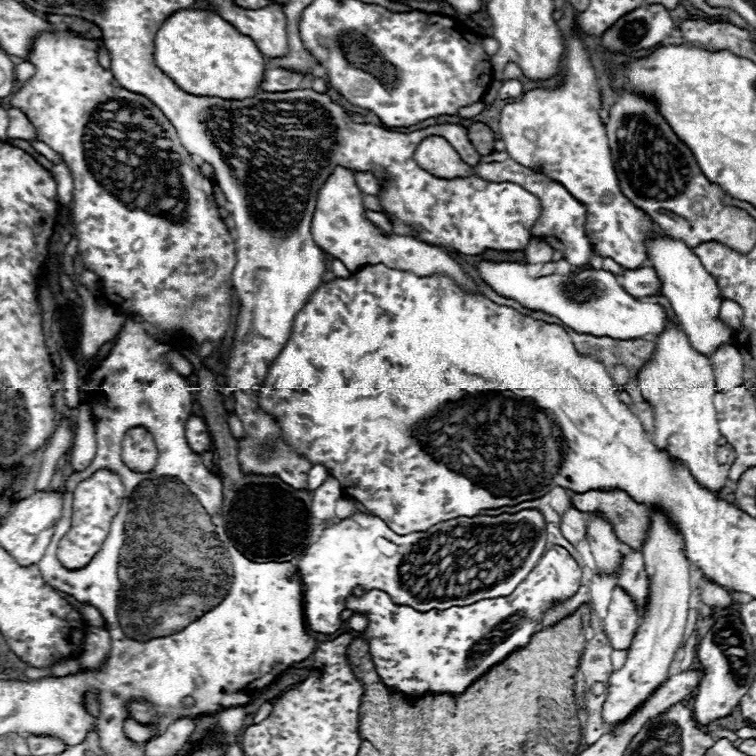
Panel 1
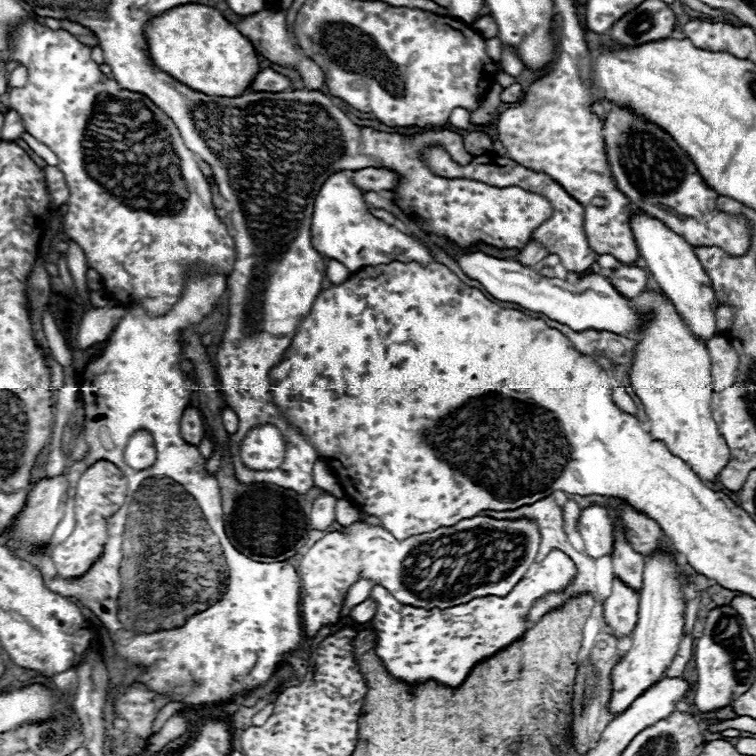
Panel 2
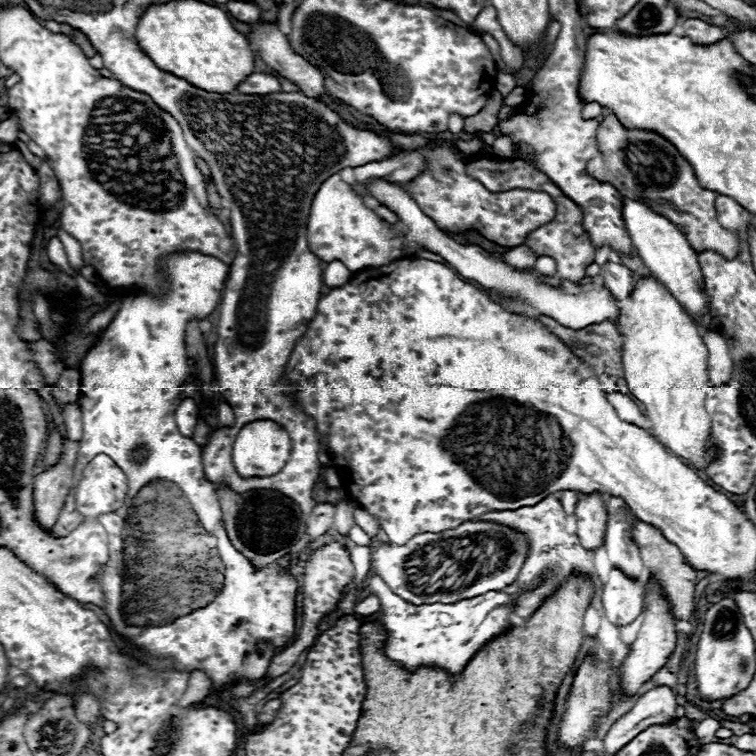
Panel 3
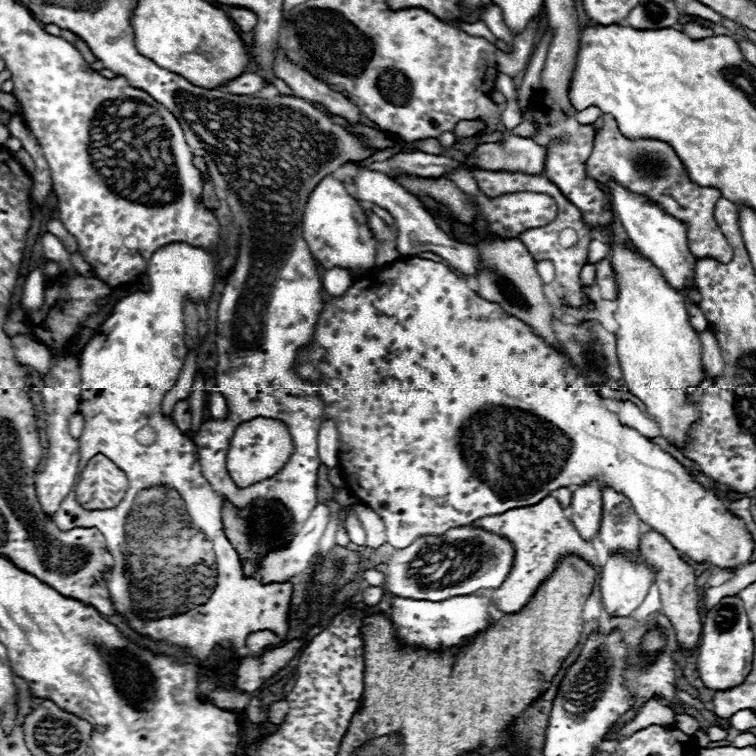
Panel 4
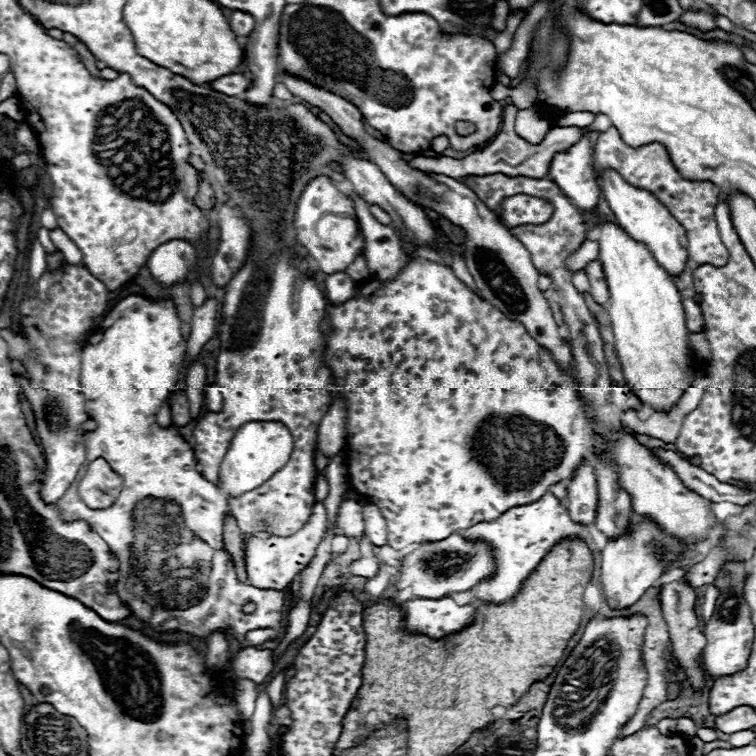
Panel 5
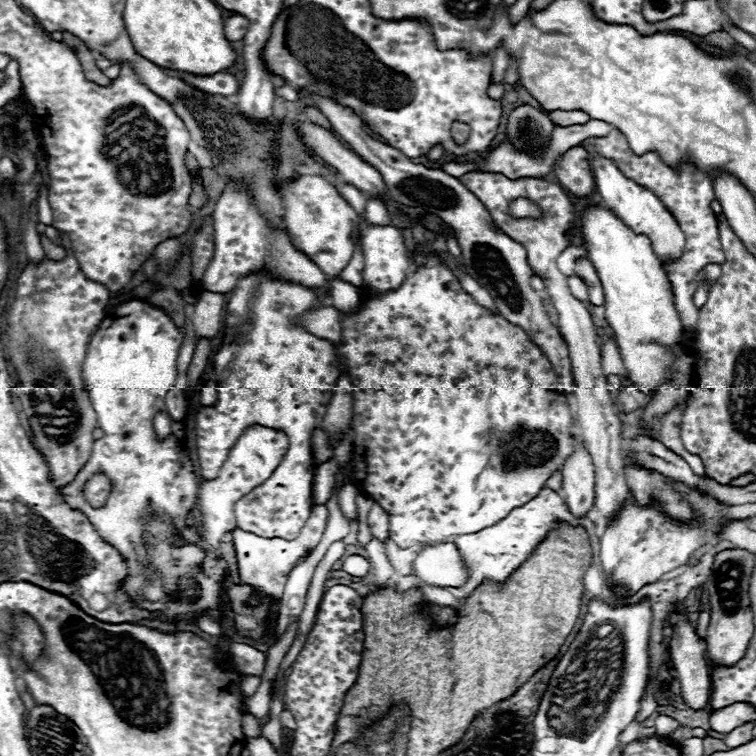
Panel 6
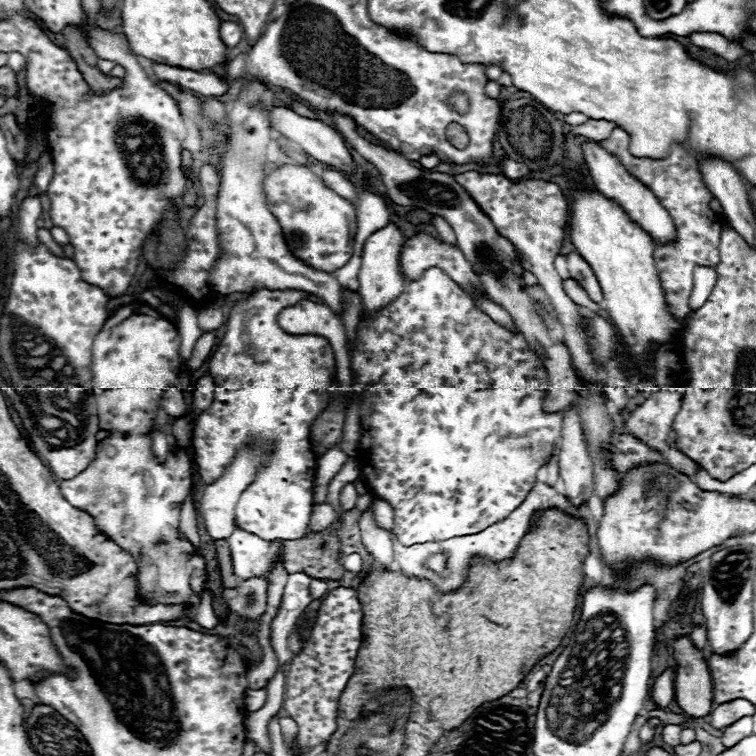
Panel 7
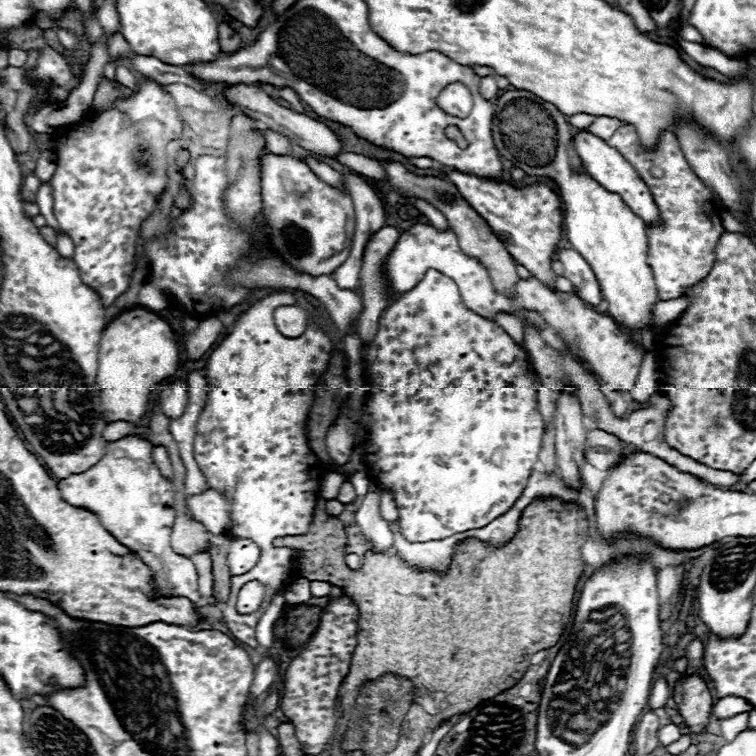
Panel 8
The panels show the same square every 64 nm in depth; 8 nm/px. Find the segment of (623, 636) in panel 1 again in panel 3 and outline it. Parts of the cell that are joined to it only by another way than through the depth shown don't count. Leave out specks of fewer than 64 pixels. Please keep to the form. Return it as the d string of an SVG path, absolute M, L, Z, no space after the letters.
M612 568L602 590L606 618L620 626L632 622L642 612L644 586L646 580L628 580L628 576L620 568Z

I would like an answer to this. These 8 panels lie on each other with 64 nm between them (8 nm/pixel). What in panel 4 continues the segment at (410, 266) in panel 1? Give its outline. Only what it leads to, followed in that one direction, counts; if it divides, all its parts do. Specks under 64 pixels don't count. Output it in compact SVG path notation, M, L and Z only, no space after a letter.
M326 176L318 182L318 186L310 192L310 198L306 202L304 218L302 218L302 236L314 256L316 262L324 270L330 270L334 266L338 268L356 268L364 266L370 268L374 264L374 252L376 242L372 240L372 234L368 230L366 216L362 214L360 204L344 190L342 182Z

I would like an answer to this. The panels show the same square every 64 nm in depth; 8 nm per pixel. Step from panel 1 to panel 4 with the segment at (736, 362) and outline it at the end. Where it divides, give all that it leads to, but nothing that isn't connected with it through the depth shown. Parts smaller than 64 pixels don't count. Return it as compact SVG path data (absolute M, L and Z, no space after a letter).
M708 330L700 332L698 338L700 338L700 344L702 344L702 364L704 364L706 376L714 380L724 370L724 362L722 362L722 356L720 356L720 348L716 344L716 338Z

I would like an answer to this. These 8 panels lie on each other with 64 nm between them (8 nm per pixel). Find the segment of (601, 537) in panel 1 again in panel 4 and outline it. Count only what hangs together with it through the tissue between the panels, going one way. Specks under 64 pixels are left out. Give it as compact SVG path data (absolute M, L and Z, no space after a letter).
M588 480L588 484L576 486L572 490L572 502L570 502L572 522L580 530L580 536L590 540L598 528L602 518L602 492L600 484L594 480Z

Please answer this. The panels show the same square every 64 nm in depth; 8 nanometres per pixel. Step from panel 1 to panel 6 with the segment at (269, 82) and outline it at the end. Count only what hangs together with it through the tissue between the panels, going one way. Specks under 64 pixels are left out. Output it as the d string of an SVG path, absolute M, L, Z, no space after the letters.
M174 72L178 74L186 84L190 84L196 90L202 90L206 94L220 94L220 96L232 96L238 92L238 82L232 74L212 74L212 76L194 76L190 72Z

